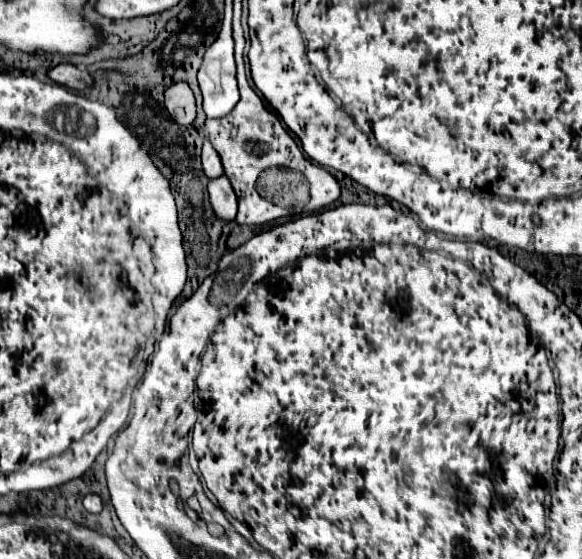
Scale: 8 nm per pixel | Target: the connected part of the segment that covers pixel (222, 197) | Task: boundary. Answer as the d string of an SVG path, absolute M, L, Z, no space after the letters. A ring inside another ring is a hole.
M226 175L210 179L208 193L210 193L210 203L214 207L216 217L224 219L224 221L232 221L236 217L238 199L236 199L236 193L232 191L230 179Z

